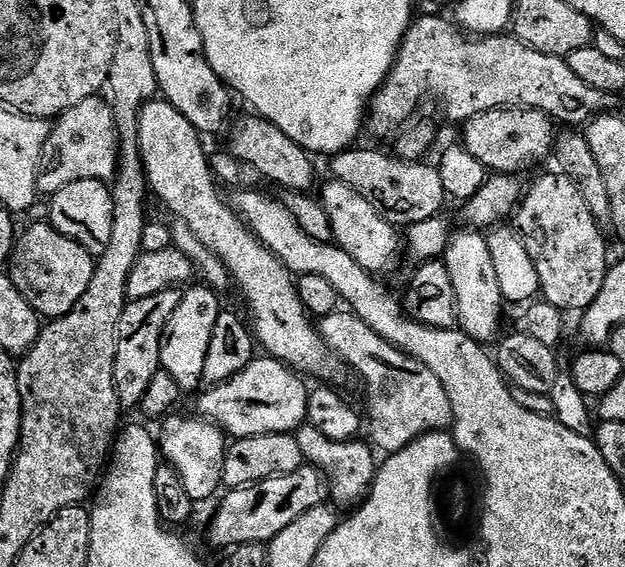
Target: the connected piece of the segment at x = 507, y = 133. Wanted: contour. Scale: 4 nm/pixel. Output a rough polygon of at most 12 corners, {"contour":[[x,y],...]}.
{"contour":[[534,108],[464,121],[460,143],[493,174],[549,160],[554,121]]}

